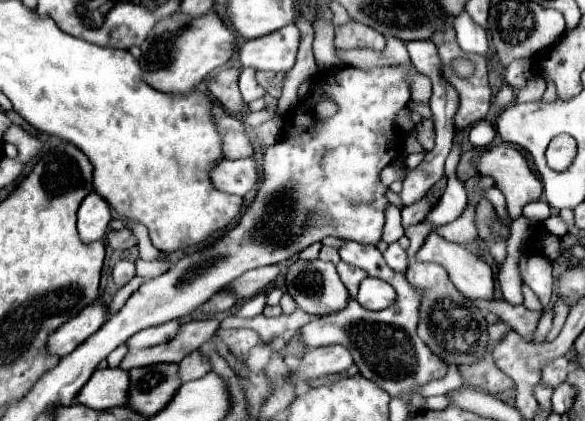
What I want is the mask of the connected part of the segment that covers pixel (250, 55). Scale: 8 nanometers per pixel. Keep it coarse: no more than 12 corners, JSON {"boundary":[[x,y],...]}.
{"boundary":[[294,23],[238,47],[242,69],[290,71],[300,31]]}

